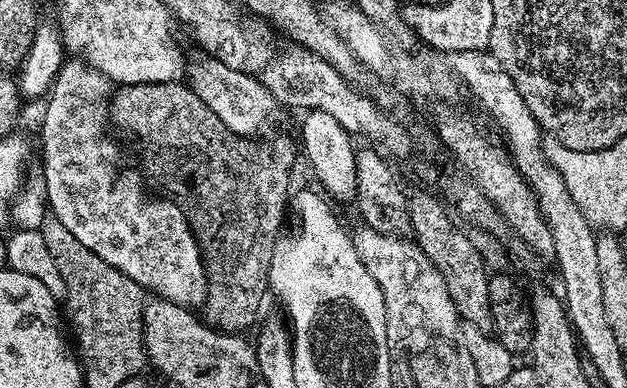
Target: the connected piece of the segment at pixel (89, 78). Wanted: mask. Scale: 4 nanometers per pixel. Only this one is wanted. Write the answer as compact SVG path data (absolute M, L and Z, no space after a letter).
M80 57L66 58L45 101L45 116L41 119L41 159L45 162L45 197L52 218L59 220L79 245L107 261L107 265L135 281L146 292L153 291L149 293L180 307L200 308L210 294L211 283L207 278L207 267L205 271L205 263L201 260L202 244L195 231L189 228L188 214L182 208L180 211L172 198L161 197L165 199L152 203L139 192L129 191L128 185L121 180L121 151L109 136L111 84L107 76Z

